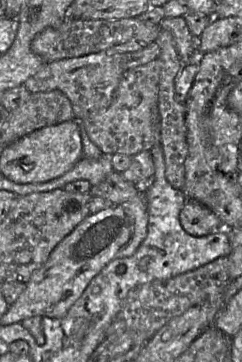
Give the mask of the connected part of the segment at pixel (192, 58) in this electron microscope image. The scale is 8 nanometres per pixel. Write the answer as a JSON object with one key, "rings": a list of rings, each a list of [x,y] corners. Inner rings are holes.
{"rings":[[[184,16],[164,17],[159,23],[160,29],[169,31],[176,43],[176,49],[184,64],[198,64],[201,60],[199,37],[189,30]]]}

